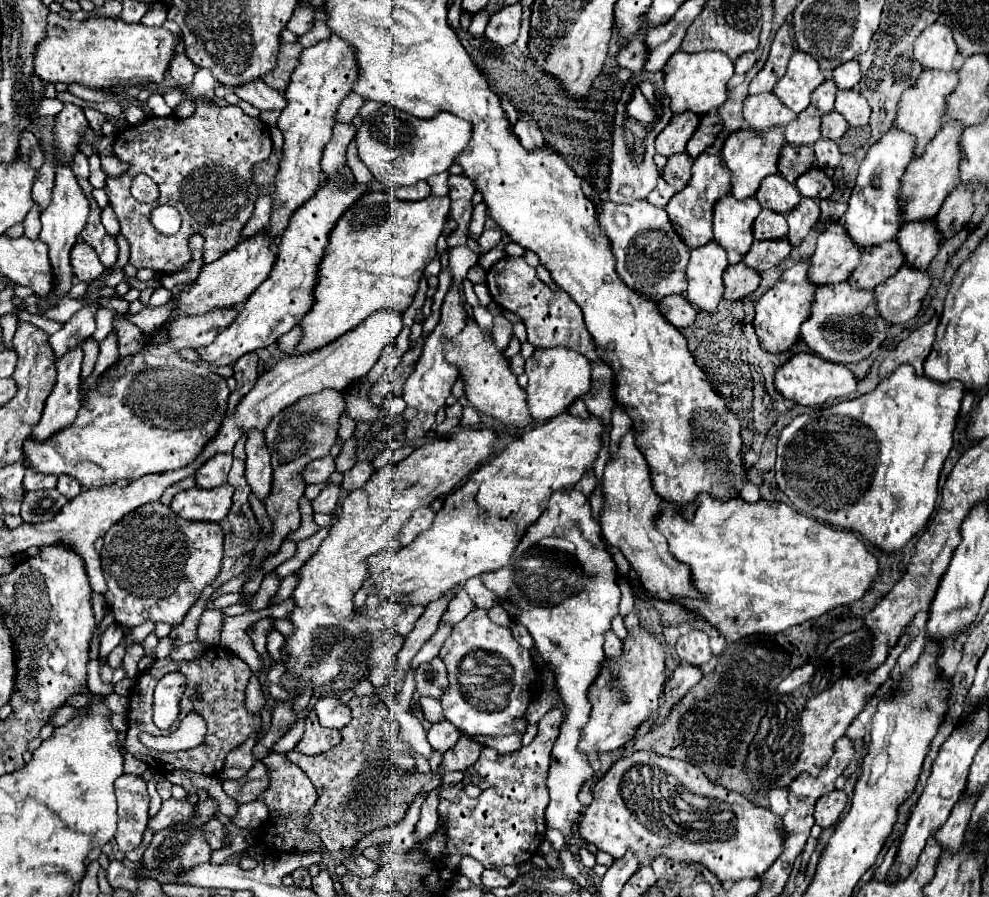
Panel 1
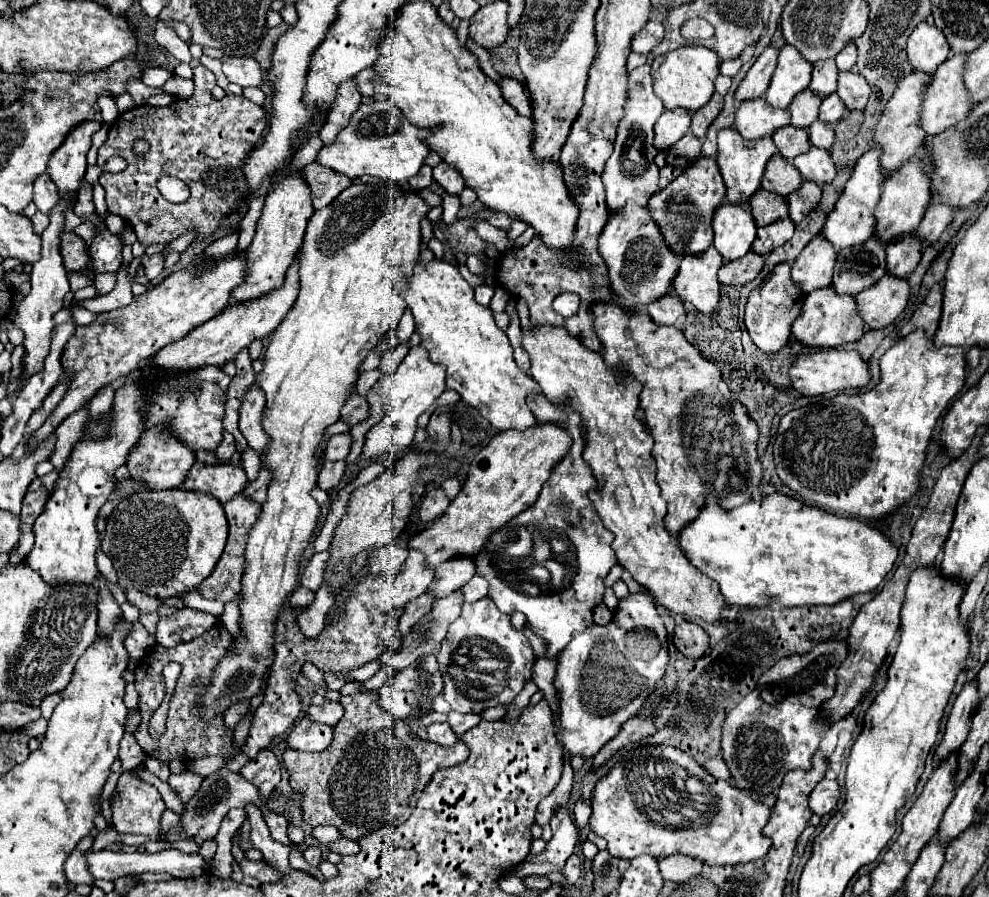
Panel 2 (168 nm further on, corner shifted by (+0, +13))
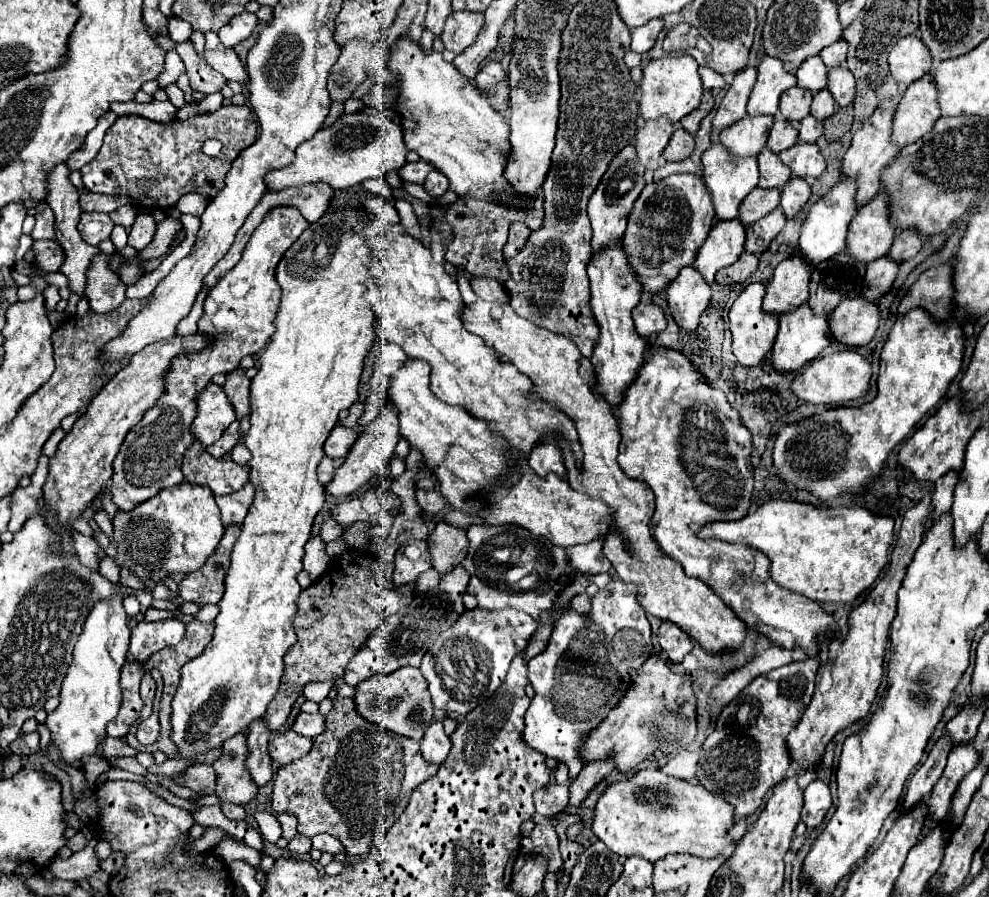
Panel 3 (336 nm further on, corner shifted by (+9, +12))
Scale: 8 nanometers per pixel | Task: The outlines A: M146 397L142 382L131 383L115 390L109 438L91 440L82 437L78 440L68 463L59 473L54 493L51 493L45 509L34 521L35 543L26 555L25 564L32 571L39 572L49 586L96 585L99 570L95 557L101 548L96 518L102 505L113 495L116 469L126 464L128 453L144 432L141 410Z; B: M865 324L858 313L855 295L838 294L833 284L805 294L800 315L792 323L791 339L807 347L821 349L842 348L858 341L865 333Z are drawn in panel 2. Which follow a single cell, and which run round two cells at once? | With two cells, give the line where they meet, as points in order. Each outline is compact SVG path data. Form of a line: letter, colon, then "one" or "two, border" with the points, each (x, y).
A: one
B: one

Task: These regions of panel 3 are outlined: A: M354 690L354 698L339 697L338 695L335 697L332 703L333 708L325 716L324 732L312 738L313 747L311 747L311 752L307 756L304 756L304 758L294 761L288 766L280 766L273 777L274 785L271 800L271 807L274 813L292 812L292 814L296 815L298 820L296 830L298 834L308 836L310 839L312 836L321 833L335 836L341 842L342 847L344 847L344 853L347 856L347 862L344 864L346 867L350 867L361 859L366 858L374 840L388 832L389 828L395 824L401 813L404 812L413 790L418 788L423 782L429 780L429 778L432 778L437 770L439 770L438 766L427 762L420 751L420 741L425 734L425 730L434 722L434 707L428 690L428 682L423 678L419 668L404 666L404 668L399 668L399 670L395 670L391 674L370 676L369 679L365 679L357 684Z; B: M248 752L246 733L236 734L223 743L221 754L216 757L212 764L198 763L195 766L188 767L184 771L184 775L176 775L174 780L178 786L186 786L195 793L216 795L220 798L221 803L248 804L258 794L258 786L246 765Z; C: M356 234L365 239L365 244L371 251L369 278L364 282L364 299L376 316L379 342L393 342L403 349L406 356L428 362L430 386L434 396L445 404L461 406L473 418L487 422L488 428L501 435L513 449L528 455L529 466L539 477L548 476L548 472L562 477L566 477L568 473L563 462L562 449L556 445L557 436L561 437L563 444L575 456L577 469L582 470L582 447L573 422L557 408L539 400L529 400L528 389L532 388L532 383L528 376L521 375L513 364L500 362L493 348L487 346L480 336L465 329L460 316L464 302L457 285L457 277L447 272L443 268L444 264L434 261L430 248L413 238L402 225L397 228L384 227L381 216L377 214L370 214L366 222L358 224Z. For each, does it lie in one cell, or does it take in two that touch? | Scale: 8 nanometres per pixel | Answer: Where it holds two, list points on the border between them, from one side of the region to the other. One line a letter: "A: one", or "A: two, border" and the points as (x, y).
A: two, border (353, 698), (354, 707), (363, 718), (388, 731), (419, 742)
B: two, border (212, 764), (213, 770), (216, 773), (215, 794)
C: two, border (555, 444), (550, 439), (545, 440), (527, 454)

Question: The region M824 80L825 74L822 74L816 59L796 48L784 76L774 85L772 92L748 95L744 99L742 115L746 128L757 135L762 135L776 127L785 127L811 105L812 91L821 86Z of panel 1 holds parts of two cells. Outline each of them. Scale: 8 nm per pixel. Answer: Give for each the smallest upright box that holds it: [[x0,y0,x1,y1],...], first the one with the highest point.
[[772,48,825,115],[742,92,797,135]]

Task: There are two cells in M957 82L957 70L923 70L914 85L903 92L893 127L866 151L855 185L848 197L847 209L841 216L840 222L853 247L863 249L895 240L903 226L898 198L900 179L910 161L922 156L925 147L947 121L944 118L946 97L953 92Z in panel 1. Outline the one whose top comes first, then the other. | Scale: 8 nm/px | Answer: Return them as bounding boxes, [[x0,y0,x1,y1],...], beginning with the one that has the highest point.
[[893,70,958,158],[840,127,914,249]]

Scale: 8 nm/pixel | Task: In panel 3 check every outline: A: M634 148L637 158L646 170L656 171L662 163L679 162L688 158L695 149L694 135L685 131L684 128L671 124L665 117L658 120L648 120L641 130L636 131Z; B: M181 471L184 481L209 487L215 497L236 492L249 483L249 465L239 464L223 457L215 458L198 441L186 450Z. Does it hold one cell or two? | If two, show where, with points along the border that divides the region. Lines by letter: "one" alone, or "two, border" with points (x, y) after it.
A: two, border (677, 126), (672, 131), (661, 154), (663, 161)
B: one

